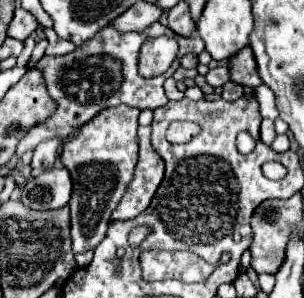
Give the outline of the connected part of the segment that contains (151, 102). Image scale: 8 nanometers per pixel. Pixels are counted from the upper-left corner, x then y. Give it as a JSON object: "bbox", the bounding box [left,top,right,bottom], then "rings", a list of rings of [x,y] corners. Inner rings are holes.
{"bbox":[16,22,204,158],"rings":[[[155,22],[154,26],[148,27],[144,32],[120,32],[110,24],[104,30],[100,30],[100,34],[96,34],[96,38],[92,38],[92,42],[88,42],[88,46],[80,46],[80,50],[74,50],[72,54],[44,56],[36,68],[40,68],[44,72],[48,92],[58,102],[58,110],[44,124],[40,124],[28,132],[28,136],[18,144],[16,156],[22,158],[24,152],[28,152],[30,148],[38,146],[40,142],[44,142],[52,136],[66,138],[74,128],[86,124],[88,120],[92,120],[98,112],[102,112],[106,108],[126,104],[126,106],[134,106],[138,110],[146,110],[146,108],[156,110],[156,108],[164,106],[168,102],[166,92],[164,92],[164,80],[174,74],[174,70],[180,66],[180,58],[184,54],[188,54],[188,52],[200,54],[202,50],[204,50],[204,42],[198,36],[184,38],[160,22]],[[164,34],[176,38],[176,42],[180,44],[178,58],[168,68],[168,72],[164,72],[160,76],[154,76],[154,78],[138,76],[140,44],[148,38],[156,38],[156,36],[164,36]]]}

